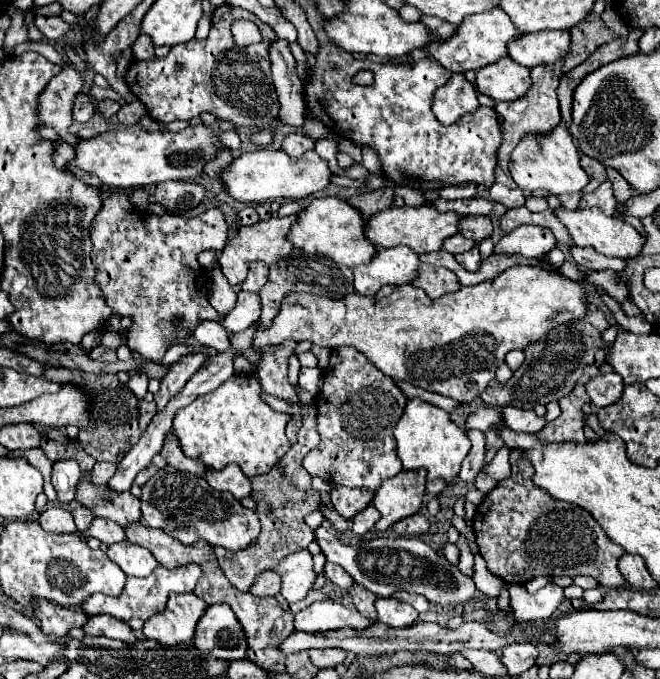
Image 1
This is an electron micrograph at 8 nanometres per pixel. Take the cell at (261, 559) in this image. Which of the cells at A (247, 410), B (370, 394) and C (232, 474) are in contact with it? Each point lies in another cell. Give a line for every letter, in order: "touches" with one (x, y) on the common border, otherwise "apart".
A: touches (273, 468)
B: touches (316, 445)
C: touches (251, 487)

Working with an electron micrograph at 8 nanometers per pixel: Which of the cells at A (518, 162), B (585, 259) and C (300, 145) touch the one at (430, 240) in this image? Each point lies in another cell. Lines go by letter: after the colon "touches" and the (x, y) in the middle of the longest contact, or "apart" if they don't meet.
A: apart
B: apart
C: apart

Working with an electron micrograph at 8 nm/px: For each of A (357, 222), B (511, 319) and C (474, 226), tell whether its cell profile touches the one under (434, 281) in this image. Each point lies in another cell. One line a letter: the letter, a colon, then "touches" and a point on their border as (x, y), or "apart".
A: apart
B: touches (433, 298)
C: apart

